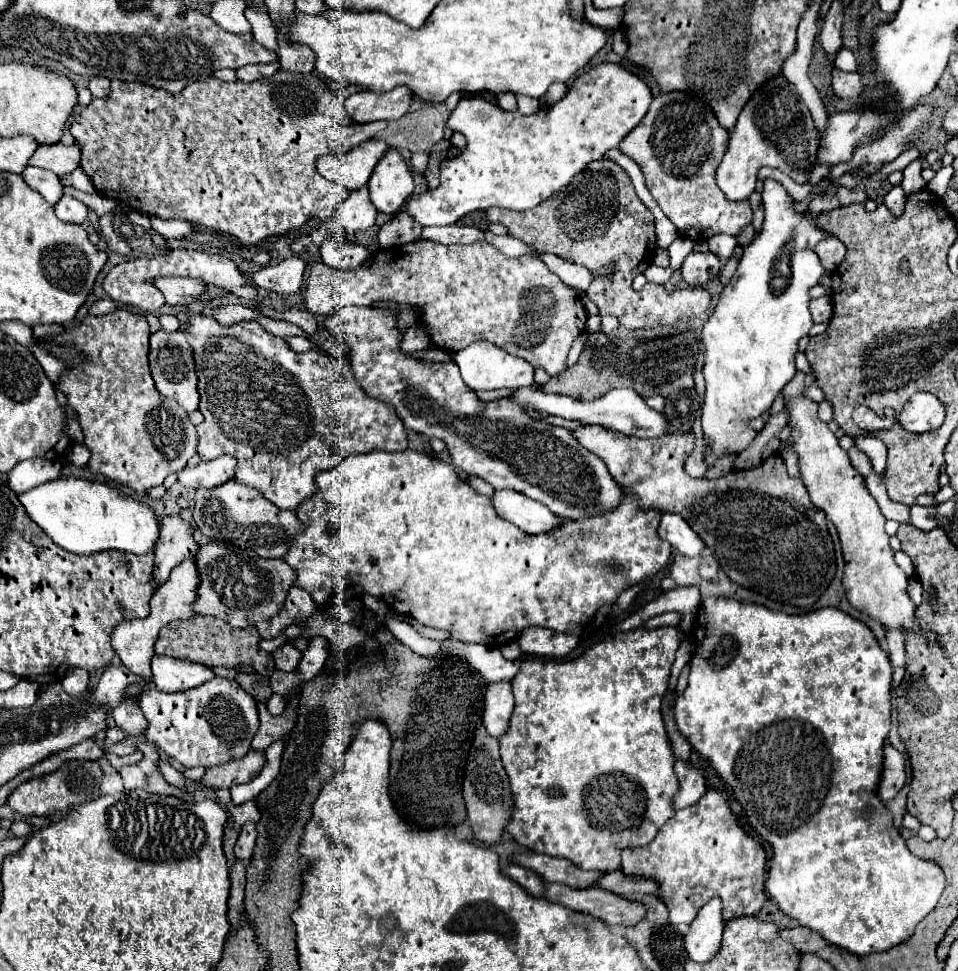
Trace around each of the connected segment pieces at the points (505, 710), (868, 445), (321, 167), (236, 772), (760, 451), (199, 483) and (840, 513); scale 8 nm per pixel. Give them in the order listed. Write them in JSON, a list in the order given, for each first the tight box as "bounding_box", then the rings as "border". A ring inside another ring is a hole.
[{"bounding_box":[484,683,514,739],"border":[[[490,683],[484,705],[484,727],[490,737],[500,739],[506,733],[512,709],[514,697],[510,691],[510,683]]]},{"bounding_box":[852,435,886,473],"border":[[[864,435],[864,437],[852,437],[854,443],[858,445],[860,451],[864,451],[868,457],[872,457],[872,463],[874,463],[874,471],[876,473],[882,473],[884,467],[886,467],[886,449],[884,449],[884,443],[876,437],[870,437],[870,435]]]},{"bounding_box":[316,139,388,191],"border":[[[368,139],[346,155],[322,155],[316,159],[316,169],[330,181],[346,187],[348,191],[360,189],[368,183],[374,165],[380,161],[388,143],[382,139]]]},{"bounding_box":[200,751,264,789],"border":[[[248,751],[242,759],[234,759],[228,761],[224,765],[218,767],[210,767],[204,777],[200,779],[200,783],[208,789],[230,789],[234,785],[242,785],[252,781],[262,765],[264,765],[264,753],[256,753],[256,751]]]},{"bounding_box":[732,407,788,469],"border":[[[786,407],[766,421],[764,429],[758,433],[758,437],[752,441],[752,445],[734,459],[732,469],[748,469],[752,465],[762,463],[768,455],[776,453],[778,443],[780,443],[780,431],[784,425],[788,425],[788,409]]]},{"bounding_box":[178,455,236,489],"border":[[[222,455],[218,459],[212,459],[208,463],[198,463],[192,469],[178,471],[178,483],[186,489],[214,489],[230,479],[234,479],[236,473],[236,459],[232,455]]]},{"bounding_box":[782,371,938,647],"border":[[[796,371],[794,379],[782,389],[786,407],[790,409],[790,427],[792,427],[792,445],[798,453],[798,467],[802,481],[810,493],[812,503],[822,509],[828,519],[836,525],[842,553],[846,559],[842,585],[846,589],[846,597],[850,605],[870,619],[878,621],[886,629],[896,629],[902,633],[914,633],[926,639],[928,647],[938,643],[938,635],[934,631],[922,629],[914,617],[914,603],[906,593],[908,577],[894,563],[894,551],[888,545],[888,535],[884,531],[886,517],[882,515],[878,503],[866,489],[860,473],[850,465],[850,459],[844,449],[840,449],[836,435],[822,423],[816,415],[818,403],[802,397],[804,379],[802,371]]]}]

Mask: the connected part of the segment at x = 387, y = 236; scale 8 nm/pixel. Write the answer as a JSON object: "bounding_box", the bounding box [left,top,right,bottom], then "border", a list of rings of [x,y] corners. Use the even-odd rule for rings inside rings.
{"bounding_box":[378,209,422,249],"border":[[[400,209],[398,213],[392,215],[392,219],[388,223],[384,223],[380,227],[378,241],[384,249],[401,247],[409,242],[420,240],[420,231],[422,231],[422,227],[416,225],[416,221],[412,221],[412,217],[408,217],[408,213],[404,209]]]}

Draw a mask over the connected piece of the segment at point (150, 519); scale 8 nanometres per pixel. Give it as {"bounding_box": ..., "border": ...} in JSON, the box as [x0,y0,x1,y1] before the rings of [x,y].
{"bounding_box":[18,477,160,555],"border":[[[64,477],[30,489],[28,493],[18,495],[18,499],[26,507],[30,519],[36,521],[56,545],[70,553],[90,555],[118,549],[144,555],[154,551],[160,541],[160,521],[156,519],[154,509],[108,483]]]}

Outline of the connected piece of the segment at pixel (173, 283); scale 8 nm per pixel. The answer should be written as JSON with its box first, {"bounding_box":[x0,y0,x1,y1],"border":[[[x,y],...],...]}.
{"bounding_box":[158,277,206,305],"border":[[[160,277],[158,289],[164,293],[166,303],[170,305],[188,305],[198,301],[206,293],[206,283],[200,279],[184,279],[184,277]]]}

